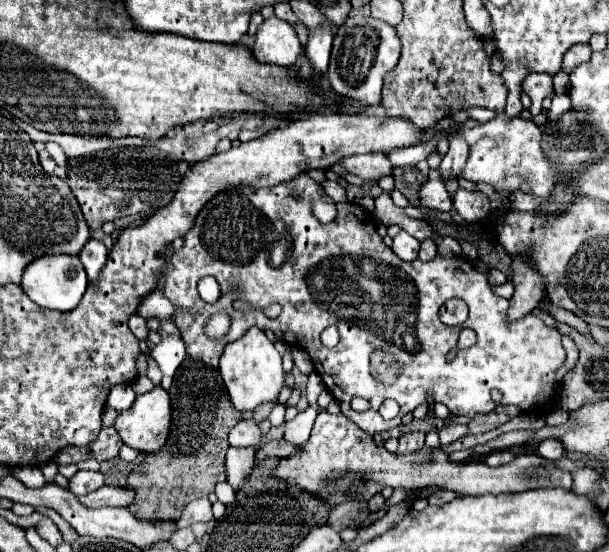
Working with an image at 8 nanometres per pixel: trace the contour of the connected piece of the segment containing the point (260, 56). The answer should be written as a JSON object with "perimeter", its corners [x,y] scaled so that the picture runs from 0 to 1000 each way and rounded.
{"perimeter":[[[455,29],[438,33],[415,80],[415,101],[432,116],[481,120],[494,98],[494,76],[478,43],[465,40]]]}

